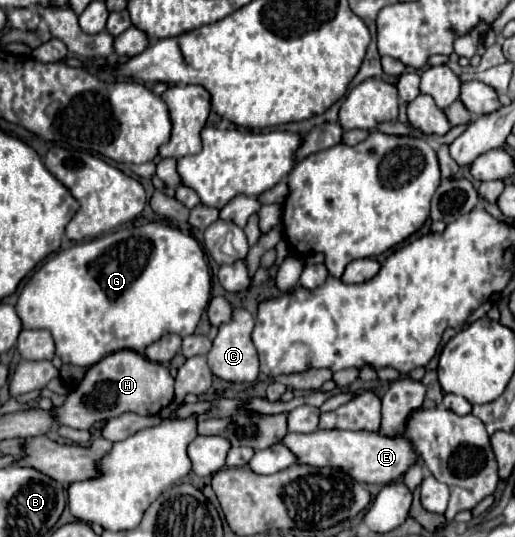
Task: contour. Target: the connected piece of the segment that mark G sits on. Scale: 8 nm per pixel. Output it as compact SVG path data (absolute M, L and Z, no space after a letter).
M148 223L148 225L142 225L142 227L134 227L134 229L112 231L112 233L104 235L104 237L74 245L74 247L64 249L64 251L58 251L24 285L24 289L22 289L20 297L18 297L18 303L16 303L16 311L18 311L20 319L22 319L24 329L48 329L52 333L54 343L56 343L56 355L62 359L62 363L70 363L70 365L78 365L78 367L92 367L104 355L110 355L112 351L132 349L136 353L144 353L144 349L148 345L152 345L154 341L158 341L166 331L182 335L182 337L192 335L198 321L200 321L200 317L202 317L202 313L204 313L204 309L206 309L206 305L208 305L208 301L210 301L210 267L206 263L204 251L198 245L198 241L192 235L182 233L176 227L170 227L170 225L164 225L164 223Z

